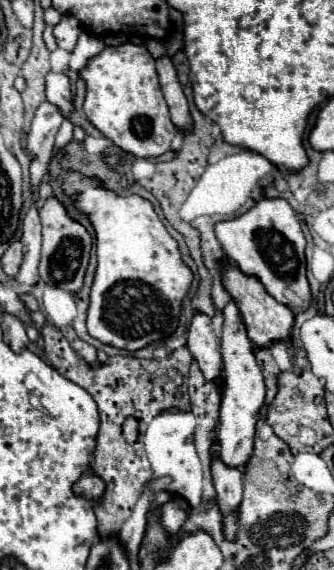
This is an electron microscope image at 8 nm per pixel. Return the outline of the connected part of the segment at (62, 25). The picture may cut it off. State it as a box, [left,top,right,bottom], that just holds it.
[53,16,83,52]

